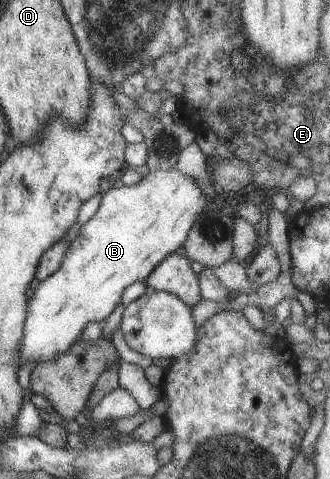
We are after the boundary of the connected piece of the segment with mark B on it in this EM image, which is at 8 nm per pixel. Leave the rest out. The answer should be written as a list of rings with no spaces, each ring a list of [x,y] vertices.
[[[176,168],[152,170],[143,174],[138,183],[120,188],[112,186],[103,195],[96,214],[82,225],[78,236],[70,241],[60,268],[42,281],[36,288],[35,296],[28,302],[26,322],[22,328],[22,344],[18,348],[20,364],[30,362],[36,365],[40,360],[52,360],[60,356],[70,348],[74,340],[80,338],[86,324],[107,320],[121,303],[126,286],[138,280],[144,281],[162,260],[183,246],[194,221],[210,199],[192,176]]]

